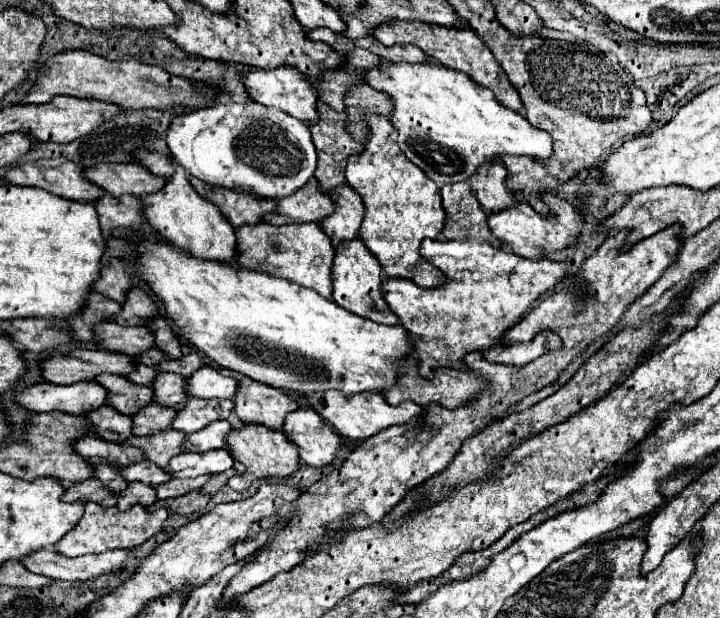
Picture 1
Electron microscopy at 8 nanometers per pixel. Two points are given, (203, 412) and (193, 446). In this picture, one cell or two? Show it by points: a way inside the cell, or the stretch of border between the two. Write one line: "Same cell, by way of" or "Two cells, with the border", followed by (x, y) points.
Two cells, with the border (186, 435), (198, 433), (200, 430), (206, 429), (206, 426), (209, 426), (210, 424), (212, 424), (212, 422), (228, 419)

